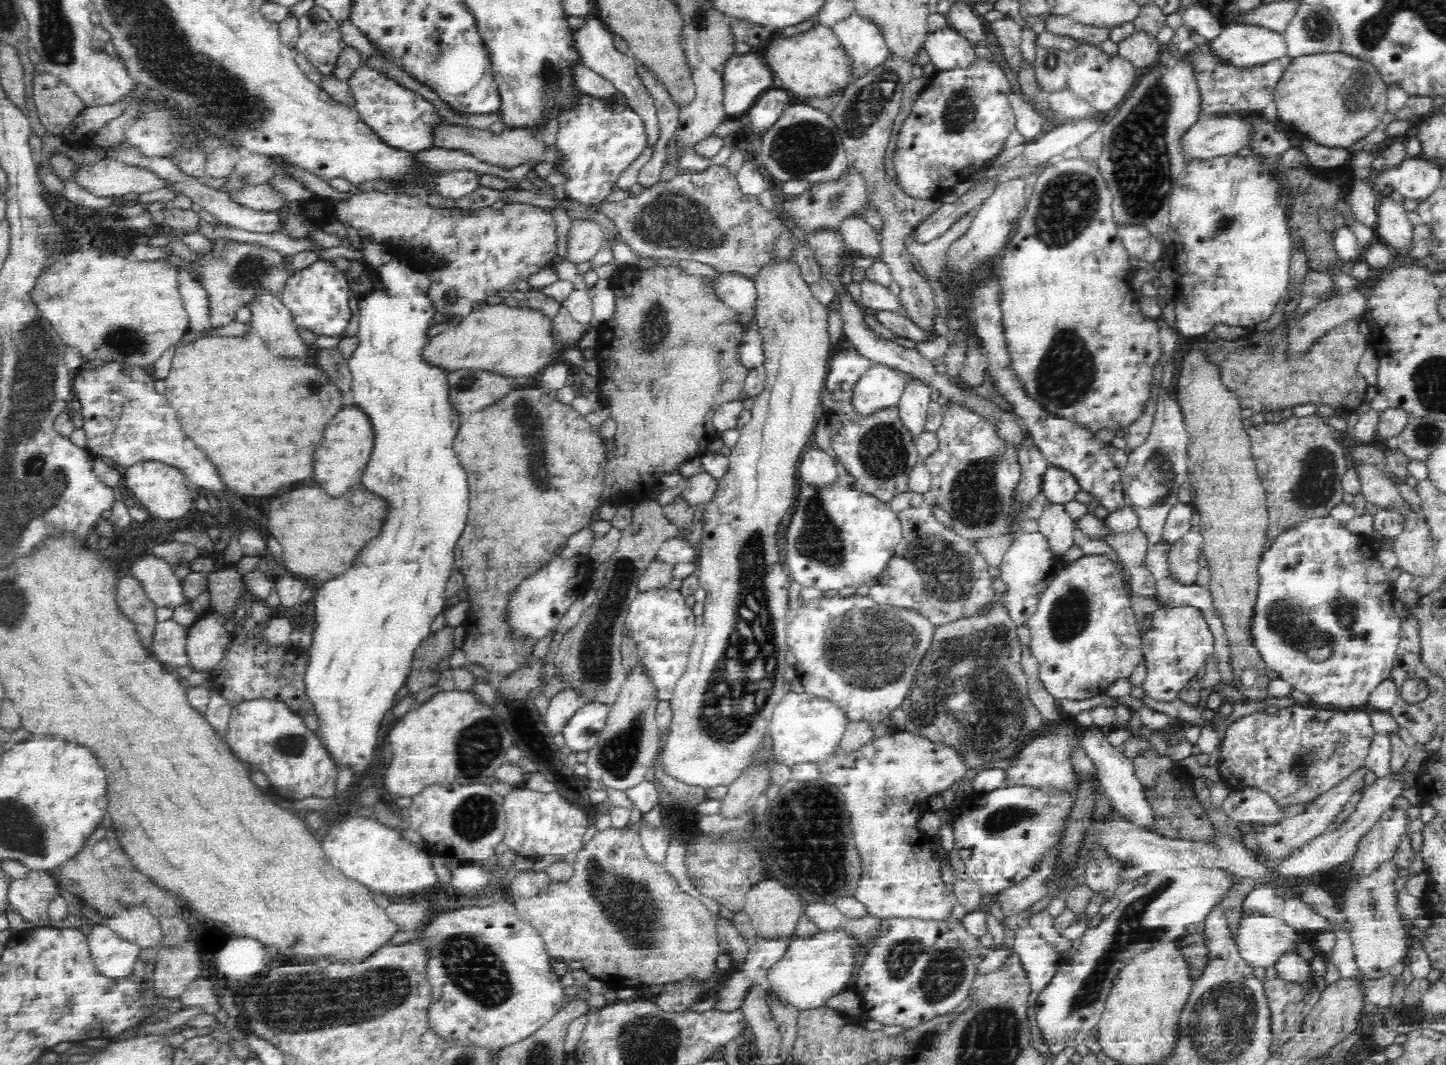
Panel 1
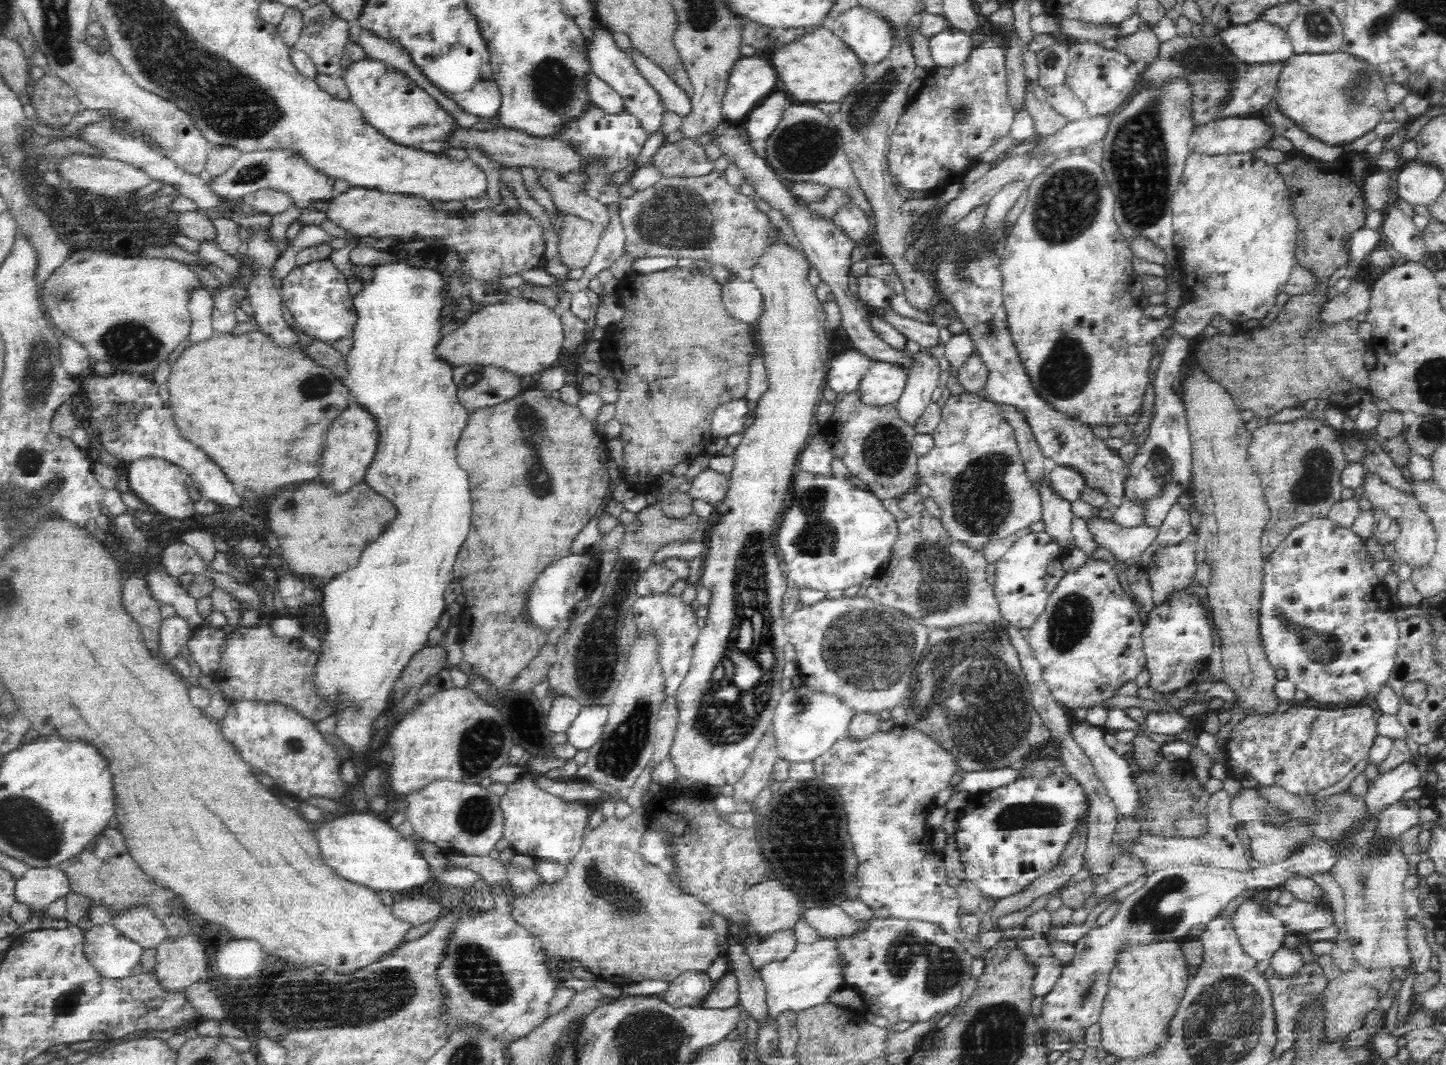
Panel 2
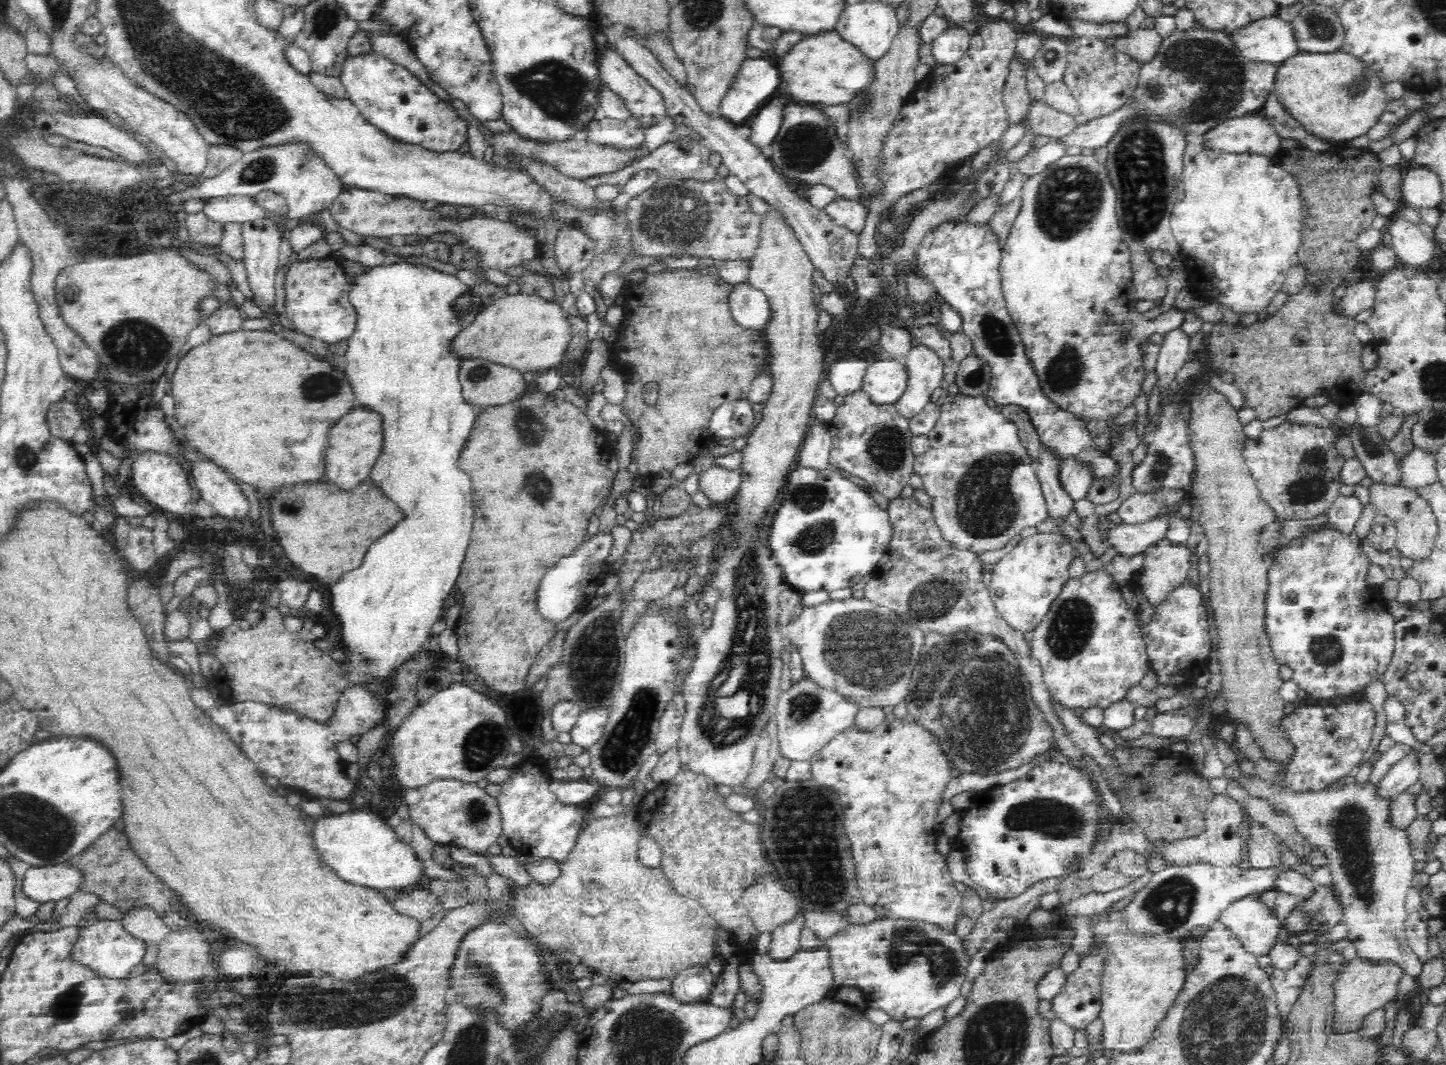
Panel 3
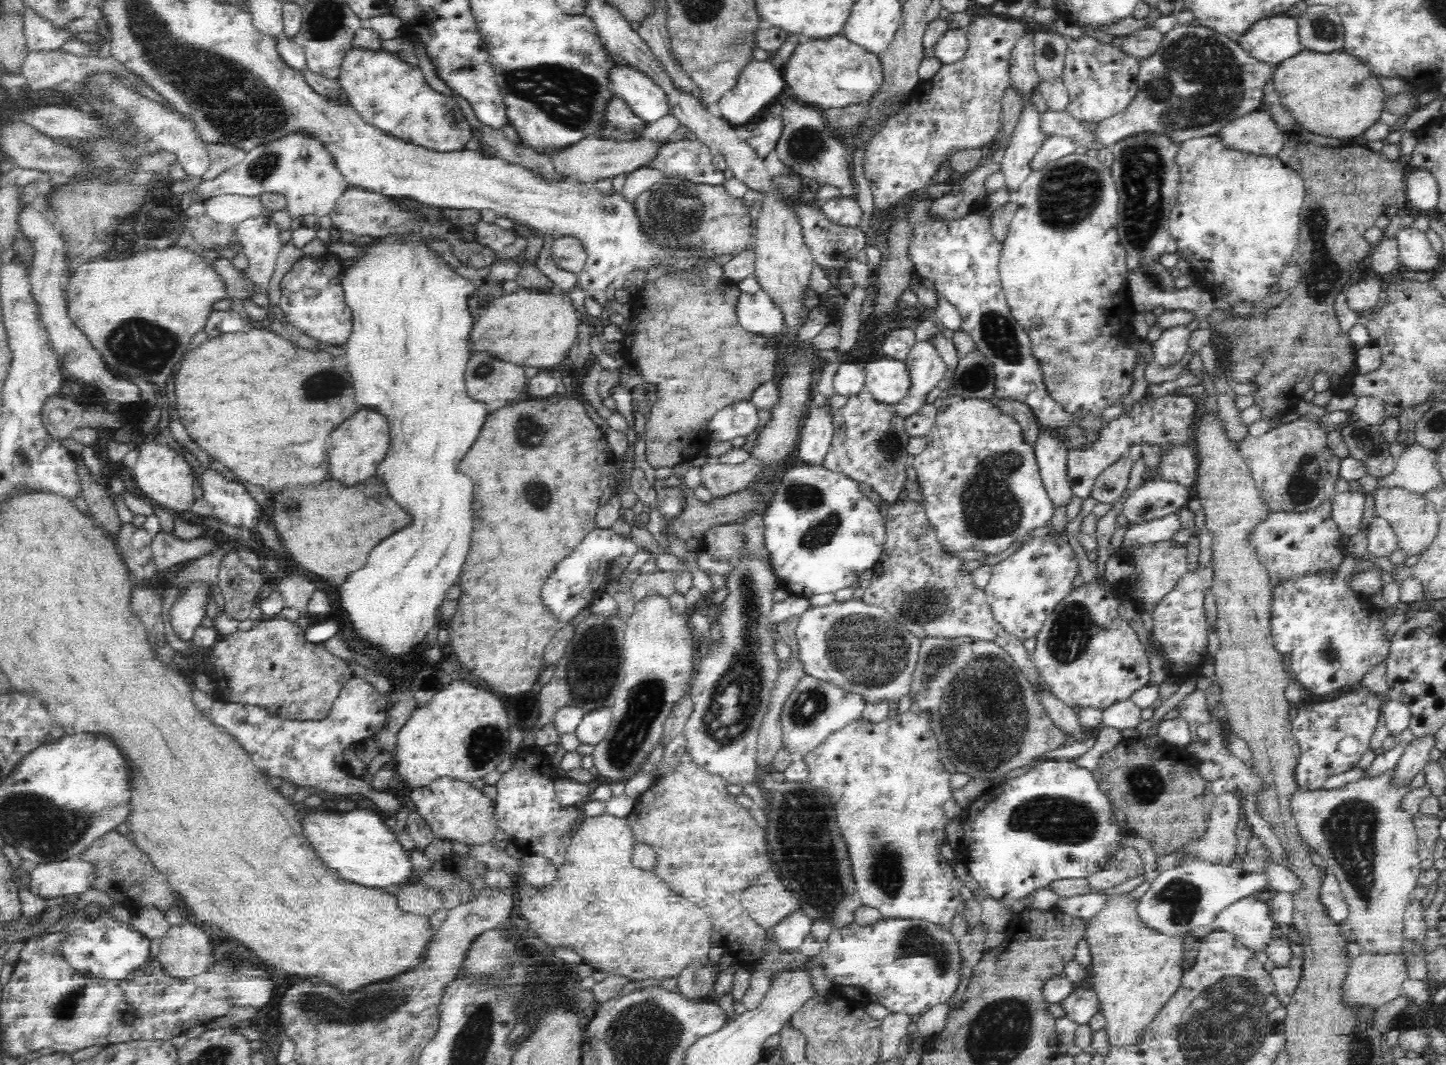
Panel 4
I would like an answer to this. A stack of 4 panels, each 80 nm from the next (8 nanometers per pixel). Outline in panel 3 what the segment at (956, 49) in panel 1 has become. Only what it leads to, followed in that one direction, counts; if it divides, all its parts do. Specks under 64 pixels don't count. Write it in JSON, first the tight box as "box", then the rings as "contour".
{"box":[931,25,970,65],"contour":[[[950,25],[931,44],[931,54],[934,56],[934,60],[938,65],[954,64],[966,54],[970,37],[970,32],[962,26]]]}

